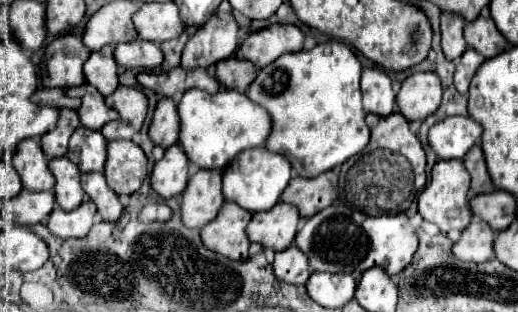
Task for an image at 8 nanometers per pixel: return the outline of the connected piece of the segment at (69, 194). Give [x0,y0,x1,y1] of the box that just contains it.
[49,157,85,211]

